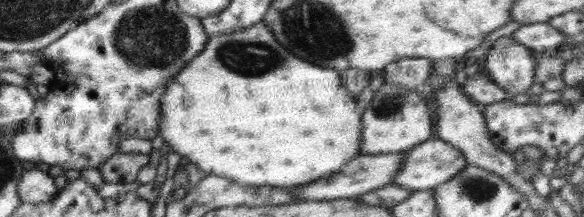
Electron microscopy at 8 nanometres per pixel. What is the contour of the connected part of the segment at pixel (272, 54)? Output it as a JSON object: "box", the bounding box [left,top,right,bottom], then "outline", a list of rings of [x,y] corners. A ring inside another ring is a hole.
{"box":[159,21,362,187],"outline":[[[259,21],[253,26],[236,30],[235,32],[221,36],[210,37],[205,48],[175,78],[169,78],[169,84],[165,88],[165,94],[161,96],[161,118],[159,120],[159,134],[164,139],[166,152],[177,152],[181,158],[185,157],[208,174],[217,176],[229,176],[229,179],[244,185],[289,187],[301,186],[315,182],[319,178],[327,178],[329,174],[335,174],[353,158],[359,156],[361,148],[362,128],[361,112],[357,105],[357,98],[343,86],[340,72],[334,68],[325,68],[305,62],[297,58],[295,54],[287,52],[285,46],[279,44],[275,35],[271,33],[271,27],[265,21]]]}

